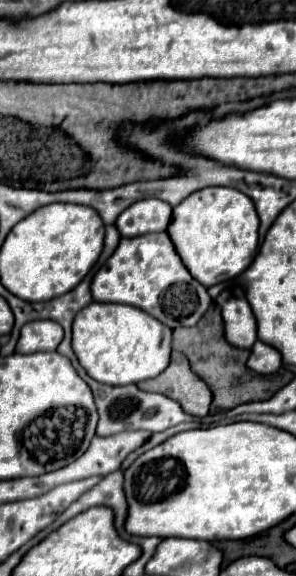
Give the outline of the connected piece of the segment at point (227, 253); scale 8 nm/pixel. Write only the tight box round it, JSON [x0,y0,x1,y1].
[167,187,259,287]

